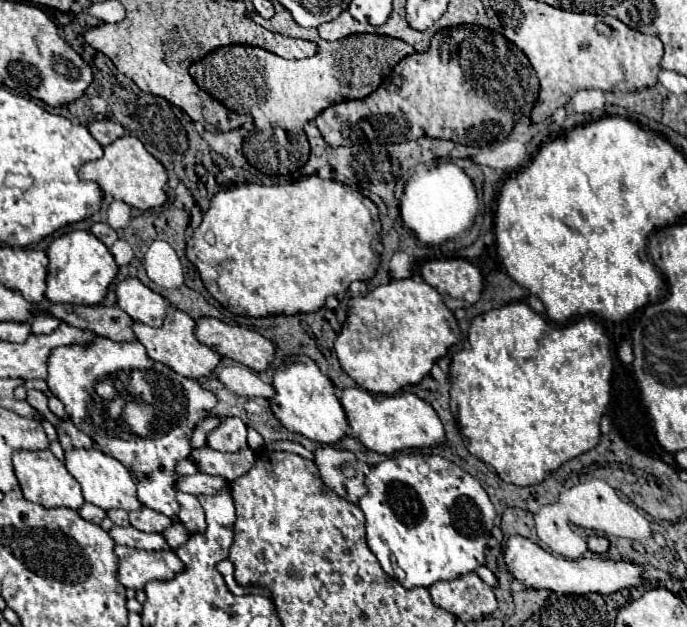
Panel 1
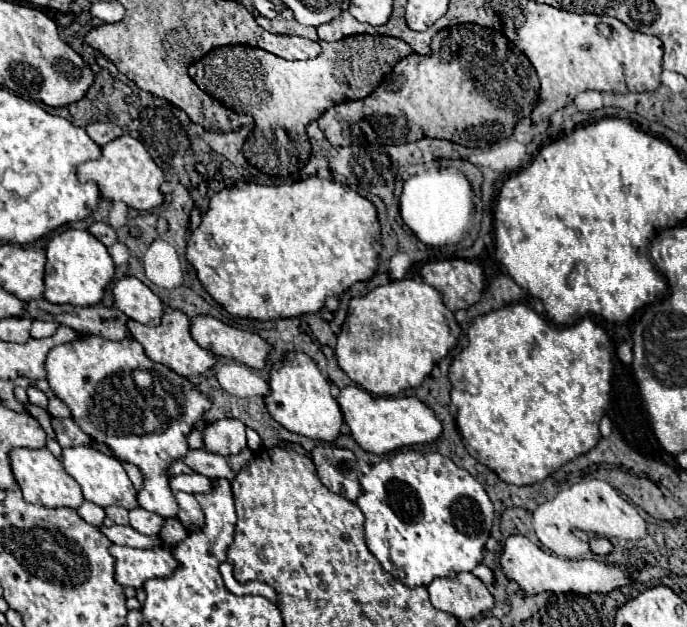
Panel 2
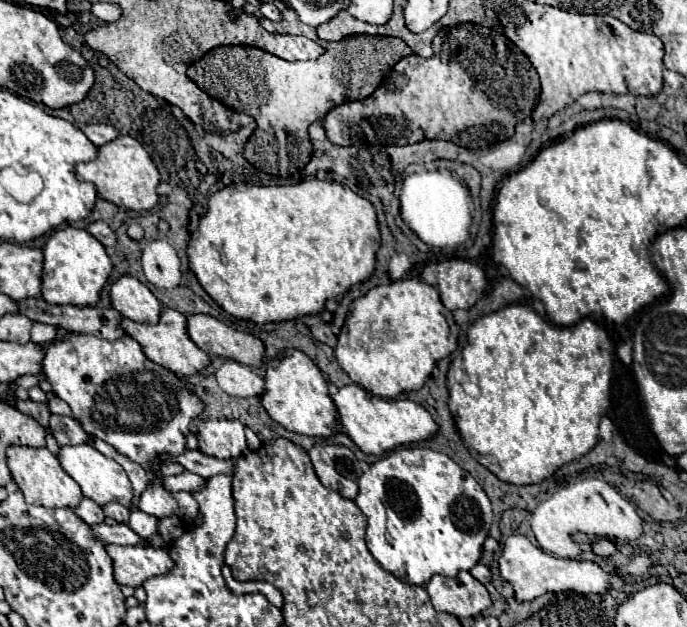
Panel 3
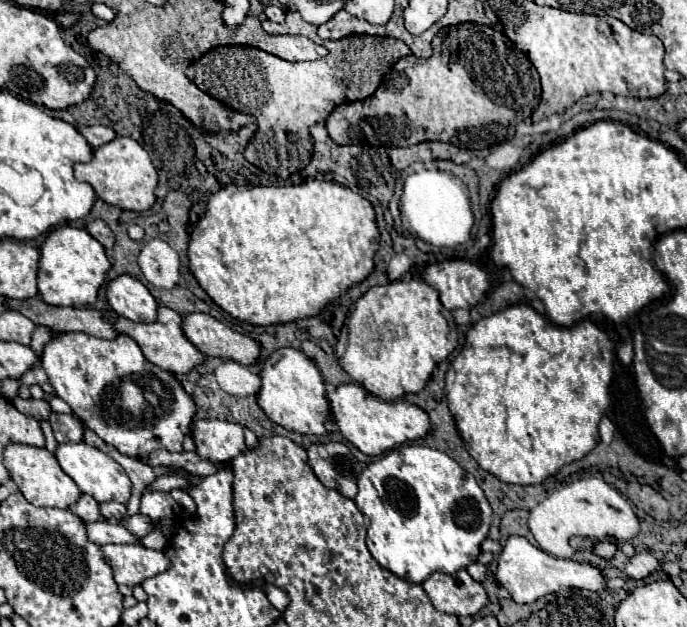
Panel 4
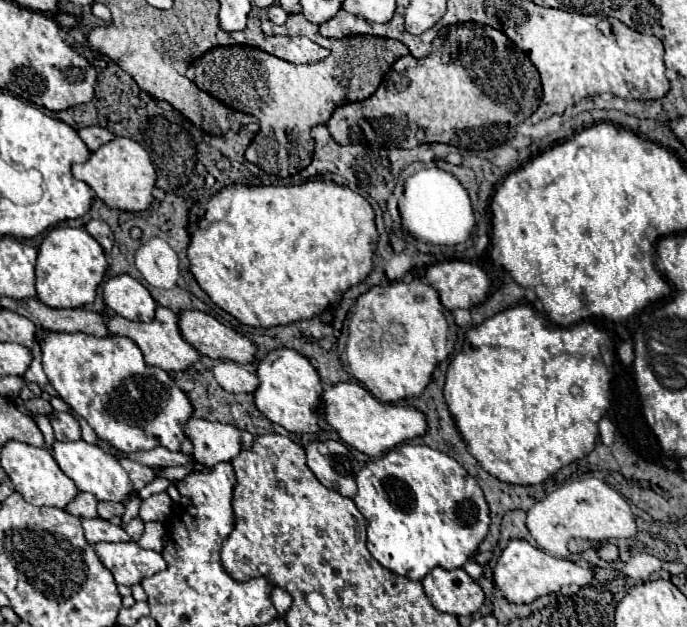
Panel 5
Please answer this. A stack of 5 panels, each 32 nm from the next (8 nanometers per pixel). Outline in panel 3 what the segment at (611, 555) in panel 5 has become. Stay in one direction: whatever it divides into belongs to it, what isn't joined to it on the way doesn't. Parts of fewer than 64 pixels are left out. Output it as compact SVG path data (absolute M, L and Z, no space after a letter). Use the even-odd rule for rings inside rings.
M594 540L592 542L592 552L594 554L598 554L598 556L610 556L612 552L614 552L616 548L614 548L614 544L610 542L610 540Z

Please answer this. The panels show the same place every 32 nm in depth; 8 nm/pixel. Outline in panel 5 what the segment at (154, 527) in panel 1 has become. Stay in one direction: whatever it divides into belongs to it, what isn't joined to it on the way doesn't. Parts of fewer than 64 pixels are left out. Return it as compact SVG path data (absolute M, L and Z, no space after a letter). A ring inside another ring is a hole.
M132 518L124 528L126 528L126 532L132 536L132 540L134 542L138 542L140 540L140 536L142 536L142 528L144 528L144 520L138 520L138 518Z

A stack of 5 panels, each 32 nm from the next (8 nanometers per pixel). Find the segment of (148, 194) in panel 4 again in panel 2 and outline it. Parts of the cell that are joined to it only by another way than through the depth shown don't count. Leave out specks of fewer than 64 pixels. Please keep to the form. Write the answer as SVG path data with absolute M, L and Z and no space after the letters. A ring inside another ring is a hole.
M128 134L102 146L102 156L98 160L80 164L78 178L82 182L96 182L102 192L102 198L108 198L112 202L124 202L126 206L136 210L150 210L164 202L164 194L160 192L160 186L164 184L162 168L152 160L142 142Z

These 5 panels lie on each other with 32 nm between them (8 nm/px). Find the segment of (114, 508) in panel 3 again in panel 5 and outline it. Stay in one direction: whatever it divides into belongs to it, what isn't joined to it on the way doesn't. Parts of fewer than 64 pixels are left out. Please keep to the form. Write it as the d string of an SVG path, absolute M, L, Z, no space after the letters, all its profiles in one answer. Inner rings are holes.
M98 502L98 514L104 520L110 520L112 516L122 516L124 504L120 504L120 502Z

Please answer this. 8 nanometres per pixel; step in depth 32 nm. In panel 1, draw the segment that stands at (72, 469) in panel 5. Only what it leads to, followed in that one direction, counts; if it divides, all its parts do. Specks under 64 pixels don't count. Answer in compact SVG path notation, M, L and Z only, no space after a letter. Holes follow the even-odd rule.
M98 448L92 450L70 450L66 452L66 460L64 460L68 472L80 482L82 492L86 502L102 508L102 510L110 510L110 508L122 508L126 512L134 512L140 510L142 504L136 498L136 484L132 482L126 466L122 466L116 458L102 454Z

